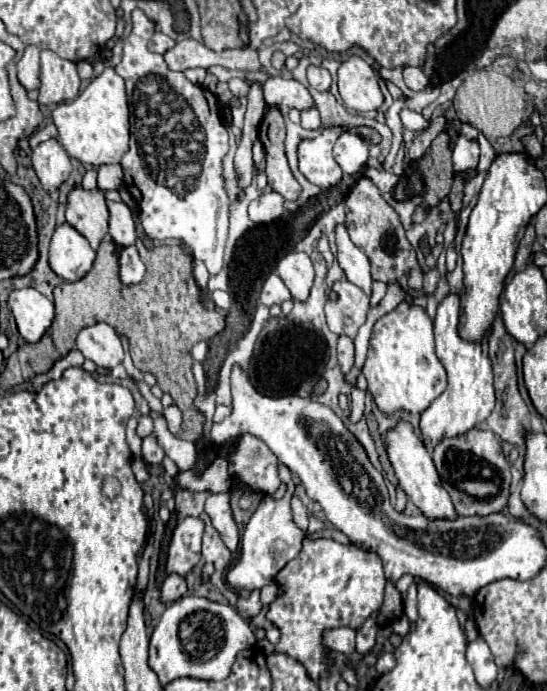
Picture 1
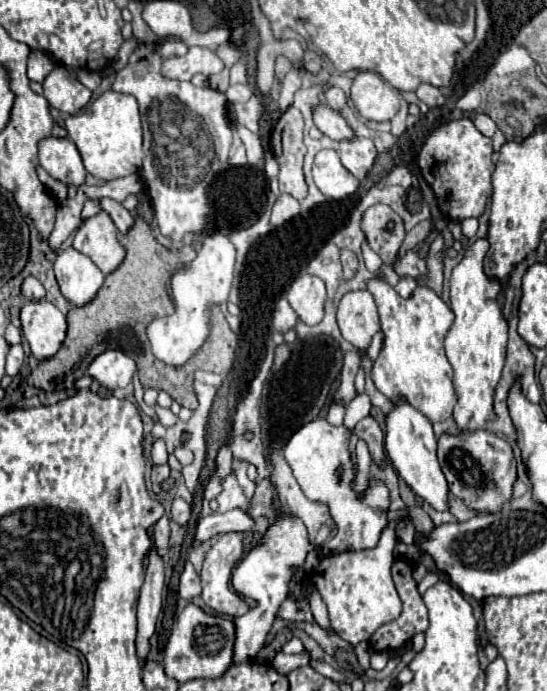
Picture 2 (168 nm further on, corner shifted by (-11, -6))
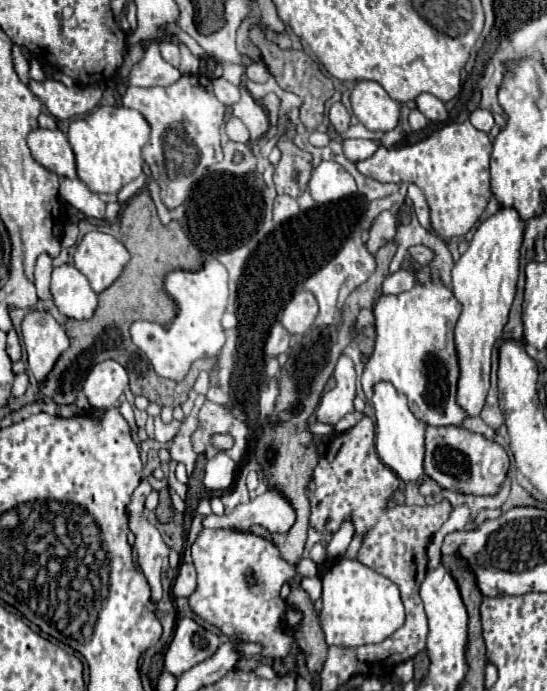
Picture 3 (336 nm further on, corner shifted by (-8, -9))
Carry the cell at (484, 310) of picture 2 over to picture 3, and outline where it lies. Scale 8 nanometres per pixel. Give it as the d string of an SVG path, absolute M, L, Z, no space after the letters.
M502 206L494 216L486 218L478 226L470 242L470 248L462 254L462 258L456 262L452 270L452 292L462 304L462 314L454 332L460 360L456 400L470 416L480 414L486 400L486 392L490 388L492 348L502 338L502 330L508 322L508 312L516 294L522 240L524 220L516 212L516 208Z

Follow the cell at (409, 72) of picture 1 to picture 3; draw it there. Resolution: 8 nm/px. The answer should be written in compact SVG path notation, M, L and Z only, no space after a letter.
M420 94L416 98L416 106L418 110L432 122L444 122L448 118L448 112L444 108L444 102L440 102L436 96L432 94Z

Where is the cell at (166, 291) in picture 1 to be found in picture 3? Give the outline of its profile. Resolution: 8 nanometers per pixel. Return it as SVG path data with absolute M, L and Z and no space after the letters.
M144 190L136 194L122 210L120 216L120 240L130 252L130 262L126 264L120 278L100 294L98 308L90 320L68 320L64 324L66 334L70 338L70 348L60 356L54 370L42 384L42 392L52 398L56 404L72 404L82 390L82 384L86 380L88 368L102 360L116 360L124 368L128 368L130 376L130 390L132 394L142 394L150 402L164 404L164 406L178 406L186 400L188 390L192 388L196 376L200 370L210 370L214 366L214 360L198 360L194 362L190 374L182 382L172 382L166 378L160 378L152 372L148 358L144 352L140 352L128 334L128 328L136 320L150 320L158 322L162 326L170 324L176 316L176 302L168 296L164 290L164 276L170 270L198 270L202 266L200 250L188 240L184 234L180 222L172 220L168 226L164 226L158 218L156 206L150 198L150 192Z

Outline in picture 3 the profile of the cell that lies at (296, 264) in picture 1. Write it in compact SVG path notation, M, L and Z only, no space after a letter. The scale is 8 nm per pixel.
M298 292L282 312L282 324L290 334L304 334L318 314L318 304L310 292Z

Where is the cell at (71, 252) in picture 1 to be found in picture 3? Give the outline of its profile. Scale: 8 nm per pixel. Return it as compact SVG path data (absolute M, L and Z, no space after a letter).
M76 266L54 268L50 292L58 312L74 320L92 318L98 304L98 294L90 288L86 276L80 274Z

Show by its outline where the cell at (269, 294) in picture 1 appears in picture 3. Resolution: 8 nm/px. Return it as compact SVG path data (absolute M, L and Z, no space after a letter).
M276 322L272 326L272 332L270 332L268 342L266 342L266 356L274 358L278 354L288 352L288 348L290 348L290 334L282 328L280 322Z

